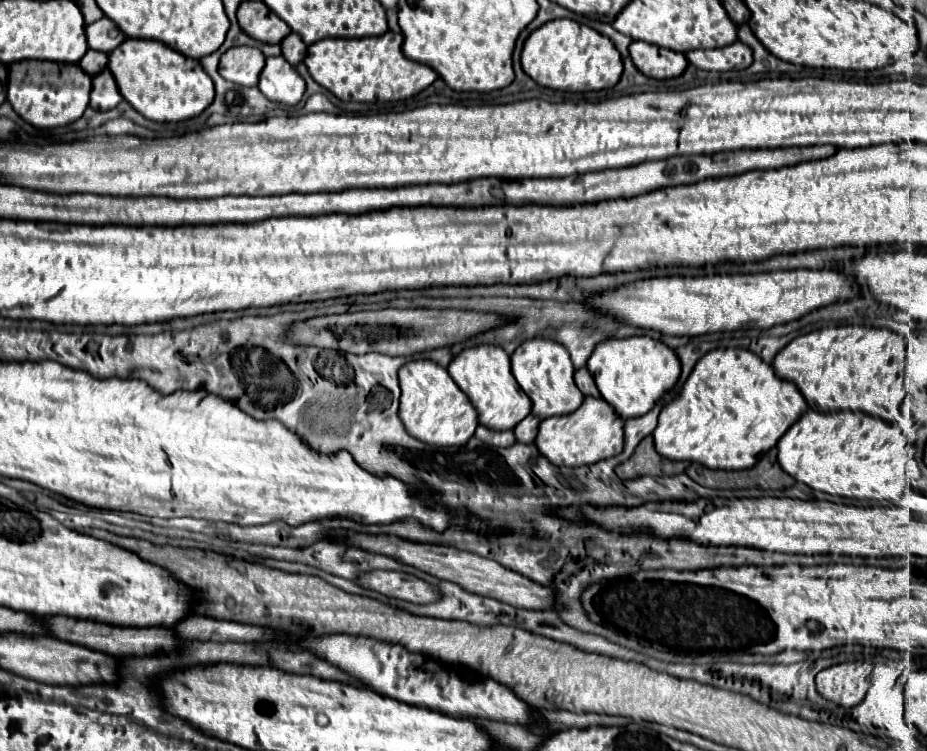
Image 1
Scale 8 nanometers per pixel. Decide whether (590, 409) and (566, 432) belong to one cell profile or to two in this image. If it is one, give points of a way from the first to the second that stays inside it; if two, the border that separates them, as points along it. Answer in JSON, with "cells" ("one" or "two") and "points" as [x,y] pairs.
{"cells":"one","points":[[572,430]]}

